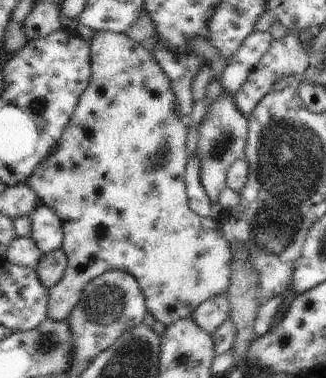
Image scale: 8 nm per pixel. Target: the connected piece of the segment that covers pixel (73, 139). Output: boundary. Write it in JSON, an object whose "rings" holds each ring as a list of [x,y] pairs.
{"rings":[[[97,31],[95,37],[89,41],[92,74],[87,89],[83,95],[79,97],[79,101],[75,106],[75,111],[69,120],[69,125],[65,127],[59,145],[55,149],[55,153],[51,153],[43,163],[39,163],[39,167],[35,169],[35,173],[25,181],[41,199],[41,202],[47,207],[55,211],[55,215],[59,217],[64,231],[64,240],[61,248],[67,256],[67,267],[65,268],[61,281],[51,291],[48,291],[48,308],[47,317],[53,321],[61,321],[69,317],[70,311],[79,303],[85,287],[91,283],[92,279],[107,273],[111,270],[127,271],[131,273],[141,291],[145,296],[145,305],[156,321],[163,323],[165,326],[173,325],[179,319],[185,319],[192,315],[193,311],[207,301],[209,297],[215,297],[228,289],[230,283],[232,251],[230,243],[225,239],[221,222],[217,217],[209,218],[201,217],[188,204],[186,192],[186,165],[189,155],[187,155],[187,134],[188,134],[188,118],[181,117],[175,109],[175,91],[171,89],[171,79],[163,73],[161,65],[157,63],[157,59],[153,57],[153,53],[141,46],[137,41],[133,41],[126,33],[120,34],[113,31]]]}

